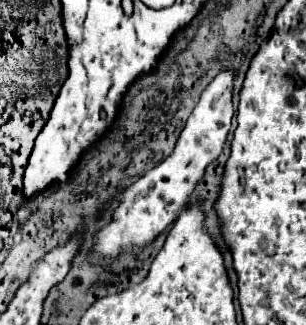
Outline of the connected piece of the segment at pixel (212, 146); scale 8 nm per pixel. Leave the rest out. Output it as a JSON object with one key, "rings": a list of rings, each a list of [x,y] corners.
{"rings":[[[221,70],[201,92],[201,98],[195,110],[191,112],[173,154],[123,192],[121,204],[115,210],[111,224],[107,224],[95,238],[95,246],[93,246],[95,256],[115,260],[119,252],[131,246],[139,246],[139,248],[147,246],[149,242],[155,240],[155,236],[161,230],[173,224],[173,220],[179,216],[181,210],[187,208],[197,182],[203,178],[207,164],[221,154],[227,132],[231,128],[231,118],[235,112],[233,80],[235,80],[233,70]]]}

